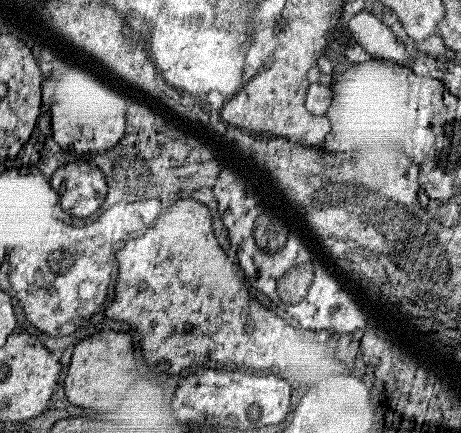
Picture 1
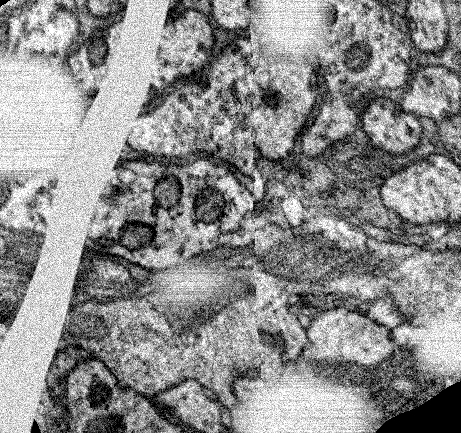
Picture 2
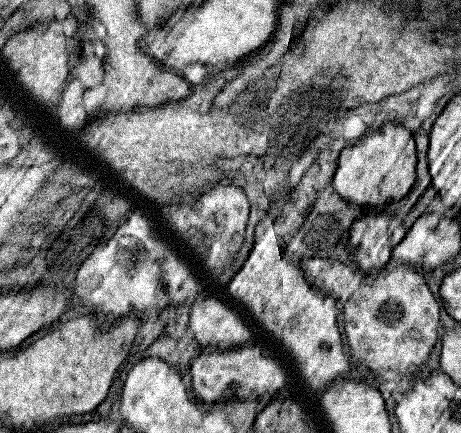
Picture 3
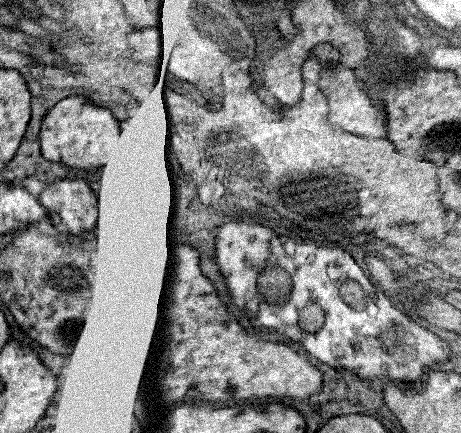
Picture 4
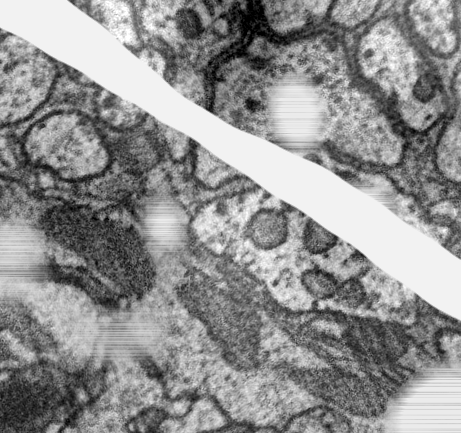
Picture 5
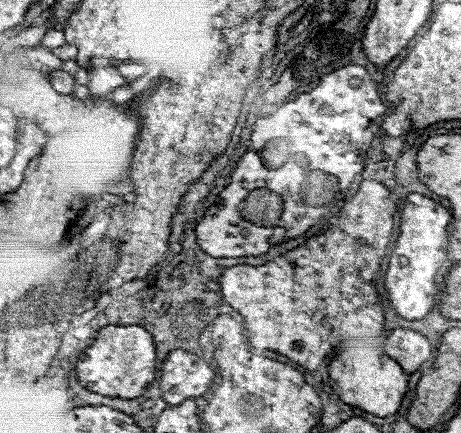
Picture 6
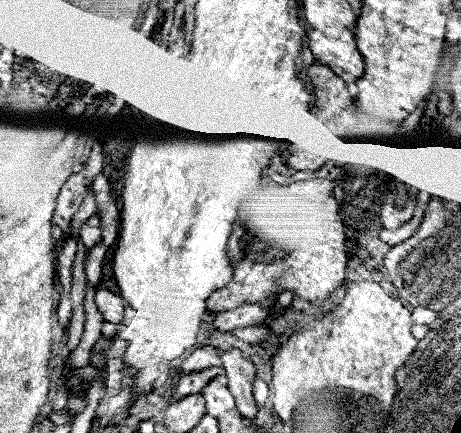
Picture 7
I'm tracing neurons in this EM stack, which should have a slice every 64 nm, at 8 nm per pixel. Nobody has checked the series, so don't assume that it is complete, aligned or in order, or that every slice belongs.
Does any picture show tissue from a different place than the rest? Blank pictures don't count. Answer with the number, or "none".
7

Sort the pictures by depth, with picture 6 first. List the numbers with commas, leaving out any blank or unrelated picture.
6, 3, 1, 5, 2, 4

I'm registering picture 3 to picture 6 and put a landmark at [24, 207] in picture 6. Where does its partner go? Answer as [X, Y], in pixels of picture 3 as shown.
[235, 3]

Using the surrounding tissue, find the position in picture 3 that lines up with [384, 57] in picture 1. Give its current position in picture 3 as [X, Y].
[34, 27]

